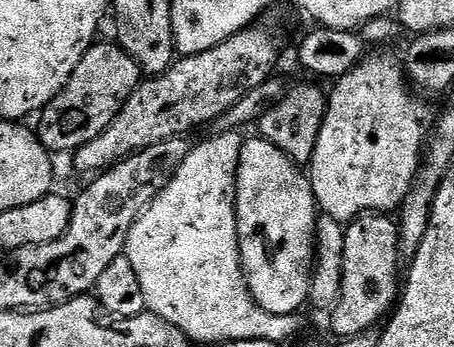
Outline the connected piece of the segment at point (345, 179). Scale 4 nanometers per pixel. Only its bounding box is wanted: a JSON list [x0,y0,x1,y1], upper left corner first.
[308,55,436,225]

